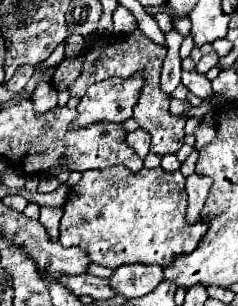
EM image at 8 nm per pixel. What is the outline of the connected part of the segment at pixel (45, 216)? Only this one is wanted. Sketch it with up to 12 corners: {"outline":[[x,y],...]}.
{"outline":[[40,206],[40,222],[58,240],[62,207]]}

